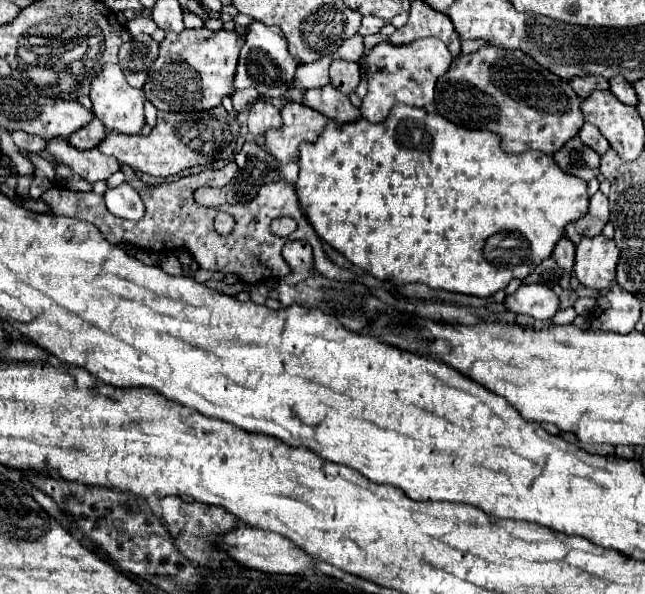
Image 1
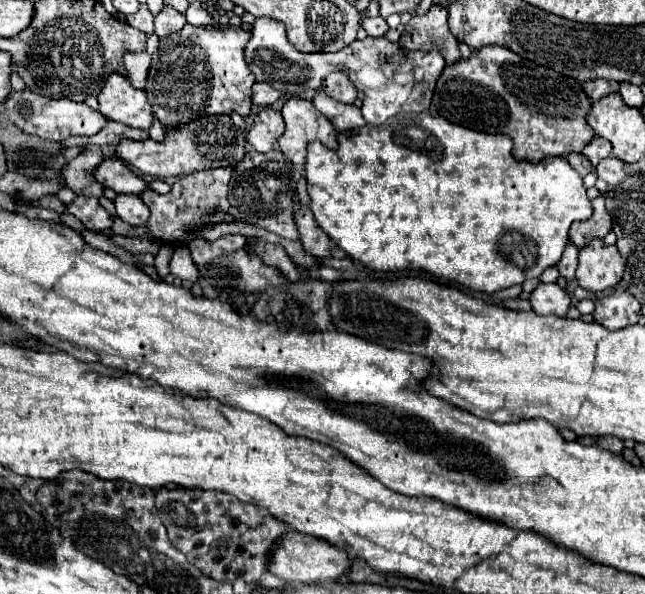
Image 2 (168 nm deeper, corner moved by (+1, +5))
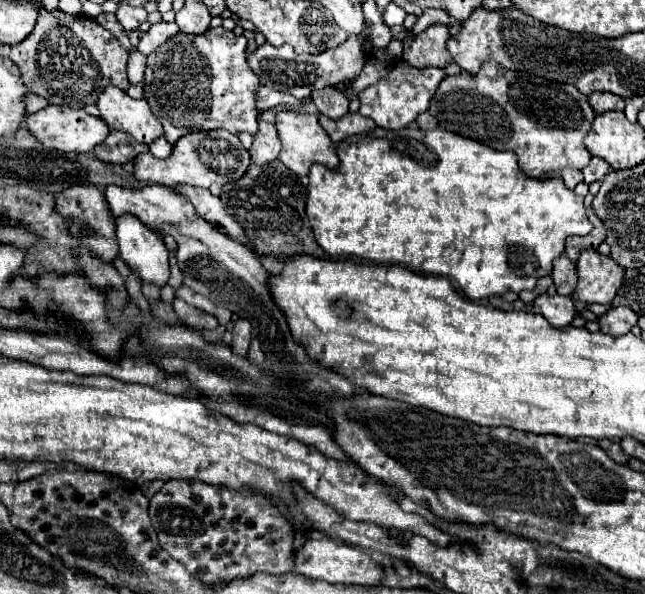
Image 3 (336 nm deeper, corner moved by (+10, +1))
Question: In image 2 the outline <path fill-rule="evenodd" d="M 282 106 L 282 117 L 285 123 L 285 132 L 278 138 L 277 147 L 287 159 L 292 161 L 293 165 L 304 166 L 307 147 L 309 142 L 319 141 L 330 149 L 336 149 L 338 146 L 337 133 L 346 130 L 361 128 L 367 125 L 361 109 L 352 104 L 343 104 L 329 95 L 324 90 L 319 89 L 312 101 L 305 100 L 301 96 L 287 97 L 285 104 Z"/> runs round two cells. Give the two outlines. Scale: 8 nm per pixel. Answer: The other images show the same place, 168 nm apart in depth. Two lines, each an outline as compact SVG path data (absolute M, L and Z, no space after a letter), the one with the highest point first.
M319 89L312 99L314 107L321 112L338 132L361 128L367 125L361 109L352 104L343 104L329 95L324 93L324 90Z
M288 96L283 105L285 132L278 138L276 146L293 165L304 166L309 142L319 141L327 148L336 149L338 131L312 101L301 96Z

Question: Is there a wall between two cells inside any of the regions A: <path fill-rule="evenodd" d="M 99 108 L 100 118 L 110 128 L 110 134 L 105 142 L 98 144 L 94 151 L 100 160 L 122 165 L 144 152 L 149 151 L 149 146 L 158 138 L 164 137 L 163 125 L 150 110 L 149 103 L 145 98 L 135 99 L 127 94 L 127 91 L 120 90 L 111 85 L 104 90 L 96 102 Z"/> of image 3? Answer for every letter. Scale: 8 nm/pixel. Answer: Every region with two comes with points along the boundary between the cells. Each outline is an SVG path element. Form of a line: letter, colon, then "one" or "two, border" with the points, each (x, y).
A: two, border (110, 131), (113, 129), (123, 131), (148, 146)

